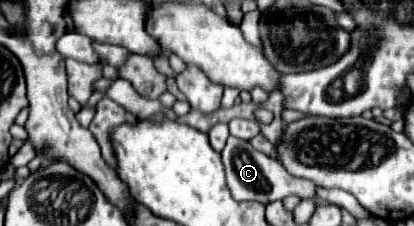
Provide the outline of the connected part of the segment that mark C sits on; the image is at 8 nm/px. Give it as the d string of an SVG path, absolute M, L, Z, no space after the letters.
M229 137L223 153L221 153L225 171L227 171L227 185L231 189L233 199L237 201L259 201L259 203L271 203L277 199L285 199L287 195L299 195L301 199L313 197L315 195L315 185L313 181L307 179L297 179L285 171L285 167L277 159L269 159L265 153L257 151L251 147L249 141Z

